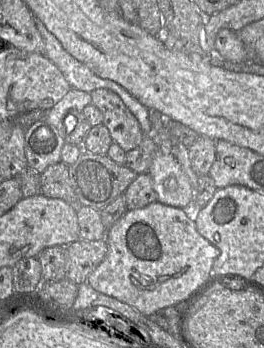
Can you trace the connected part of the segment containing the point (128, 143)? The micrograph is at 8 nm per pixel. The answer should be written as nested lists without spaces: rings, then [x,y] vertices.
[[[96,89],[90,95],[92,104],[103,114],[103,125],[109,130],[113,142],[126,153],[138,147],[144,133],[121,98],[109,89]]]

